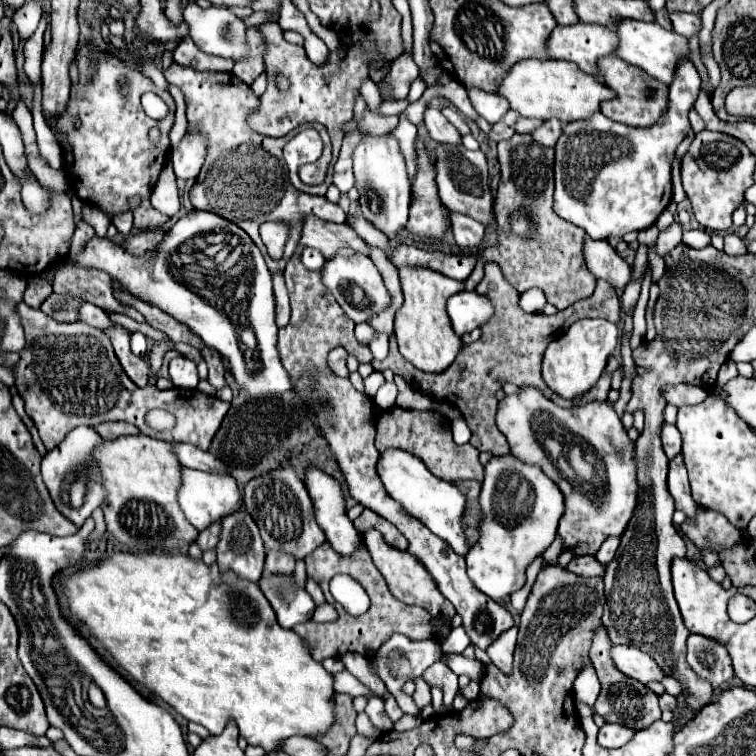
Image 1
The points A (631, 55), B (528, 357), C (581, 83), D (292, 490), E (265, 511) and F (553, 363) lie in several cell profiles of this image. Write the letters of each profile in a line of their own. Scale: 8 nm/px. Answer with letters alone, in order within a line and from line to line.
A
B
C
D E
F

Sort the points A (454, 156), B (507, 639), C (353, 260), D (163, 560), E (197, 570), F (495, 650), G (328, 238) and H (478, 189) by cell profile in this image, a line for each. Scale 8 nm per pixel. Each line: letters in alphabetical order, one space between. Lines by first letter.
A H
B F
C
D E
G

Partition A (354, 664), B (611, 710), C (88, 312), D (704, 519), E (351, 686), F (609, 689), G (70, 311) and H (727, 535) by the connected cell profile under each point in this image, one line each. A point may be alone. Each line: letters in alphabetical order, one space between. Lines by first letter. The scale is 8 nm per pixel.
A
B F
C
D H
E
G

